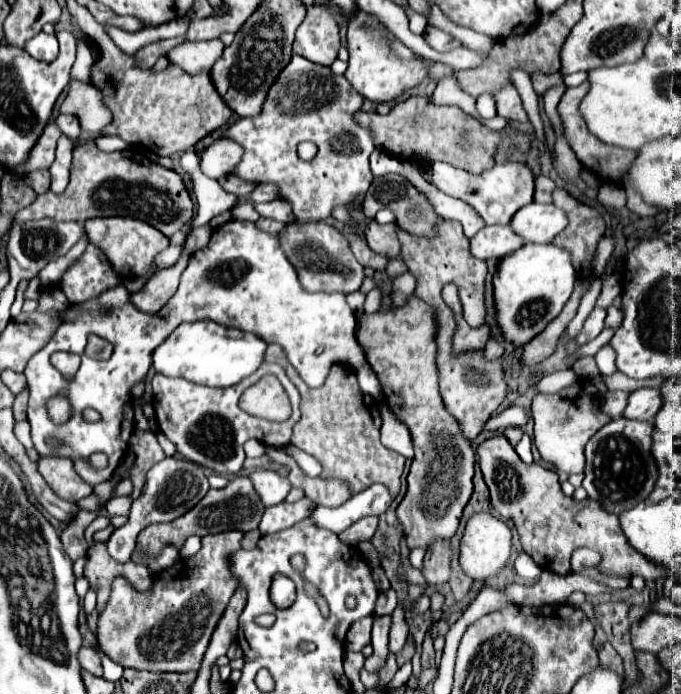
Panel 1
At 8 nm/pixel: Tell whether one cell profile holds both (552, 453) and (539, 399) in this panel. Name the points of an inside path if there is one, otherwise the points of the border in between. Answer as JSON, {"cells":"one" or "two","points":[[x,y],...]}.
{"cells":"one","points":[[544,426]]}

